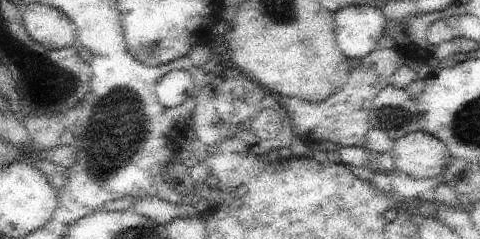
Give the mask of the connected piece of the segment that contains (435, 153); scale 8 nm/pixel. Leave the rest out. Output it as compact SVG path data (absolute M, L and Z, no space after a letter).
M423 130L407 134L400 140L395 141L395 146L393 146L390 153L395 159L396 171L417 180L441 178L449 164L449 160L452 158L447 146L441 140Z

